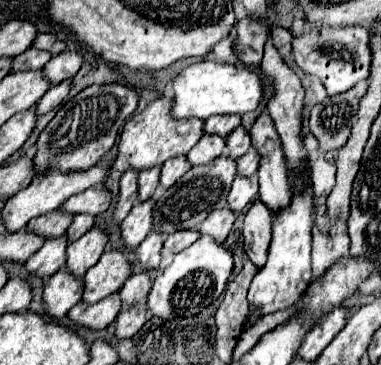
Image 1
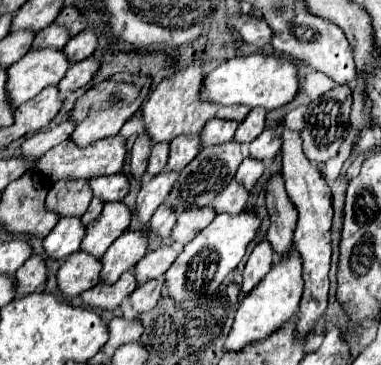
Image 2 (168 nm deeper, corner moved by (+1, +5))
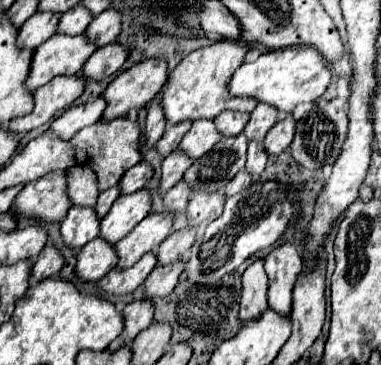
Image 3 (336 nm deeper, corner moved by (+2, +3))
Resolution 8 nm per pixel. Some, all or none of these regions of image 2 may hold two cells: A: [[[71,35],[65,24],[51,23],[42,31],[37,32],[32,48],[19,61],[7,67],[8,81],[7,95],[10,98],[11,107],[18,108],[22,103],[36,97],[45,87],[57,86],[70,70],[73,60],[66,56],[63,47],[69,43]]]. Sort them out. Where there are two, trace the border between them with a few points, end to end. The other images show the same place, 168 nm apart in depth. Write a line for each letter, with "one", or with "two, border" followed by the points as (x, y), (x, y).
A: two, border (32, 48), (52, 46), (62, 49)

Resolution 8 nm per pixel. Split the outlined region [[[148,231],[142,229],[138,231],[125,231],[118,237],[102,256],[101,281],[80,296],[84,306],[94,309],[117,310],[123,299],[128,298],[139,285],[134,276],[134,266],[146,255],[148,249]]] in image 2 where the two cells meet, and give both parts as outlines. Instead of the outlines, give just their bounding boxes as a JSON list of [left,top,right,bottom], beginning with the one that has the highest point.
[[101,231,148,283],[79,269,138,310]]

